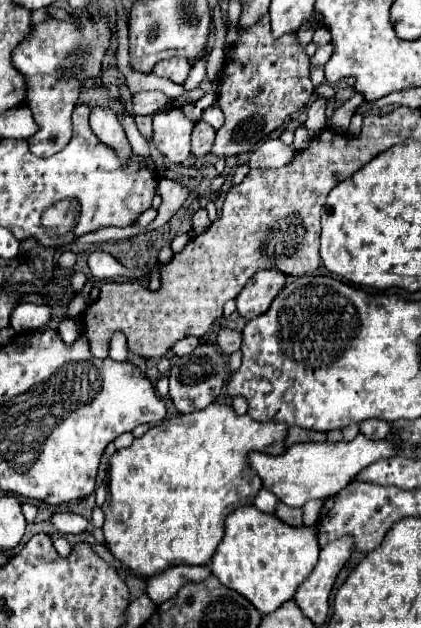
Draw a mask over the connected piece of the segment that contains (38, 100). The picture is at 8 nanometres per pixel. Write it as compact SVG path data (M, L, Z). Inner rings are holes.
M97 10L95 14L75 12L69 20L47 18L31 26L31 36L11 52L15 70L27 80L27 106L37 124L37 132L29 138L29 148L35 156L53 156L65 148L67 140L71 140L73 108L85 82L99 76L103 56L111 46L111 36L109 16L103 10Z

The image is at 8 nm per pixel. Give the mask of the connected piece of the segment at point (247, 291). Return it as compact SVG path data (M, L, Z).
M259 270L255 272L247 284L243 286L241 294L237 296L237 312L245 320L253 320L267 312L279 290L285 286L287 276L279 270Z

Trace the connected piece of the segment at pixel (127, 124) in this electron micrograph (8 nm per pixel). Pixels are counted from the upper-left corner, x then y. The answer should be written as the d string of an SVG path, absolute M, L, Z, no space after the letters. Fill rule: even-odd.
M121 104L121 108L123 108L123 112L119 118L123 119L121 124L123 124L123 128L125 128L125 134L127 134L127 138L129 138L129 144L131 144L131 148L133 148L133 152L135 152L137 156L141 156L141 158L151 158L149 142L147 142L147 140L141 136L141 132L137 130L135 120L133 120L129 112L125 110L125 104Z

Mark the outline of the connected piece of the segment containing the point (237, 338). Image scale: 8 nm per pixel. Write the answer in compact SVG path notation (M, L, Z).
M221 330L219 336L217 336L217 346L223 348L227 354L233 354L239 350L241 346L241 332L237 330Z

